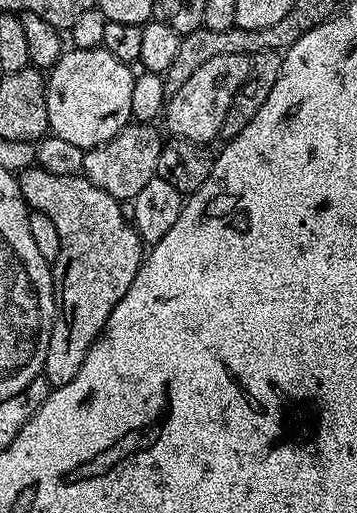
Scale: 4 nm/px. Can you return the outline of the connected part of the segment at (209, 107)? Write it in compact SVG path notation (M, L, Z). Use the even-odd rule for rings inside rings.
M215 55L208 63L203 63L174 97L168 98L163 110L164 128L172 136L182 137L188 141L210 143L221 137L221 128L229 114L235 95L243 87L249 70L249 57L243 55Z

